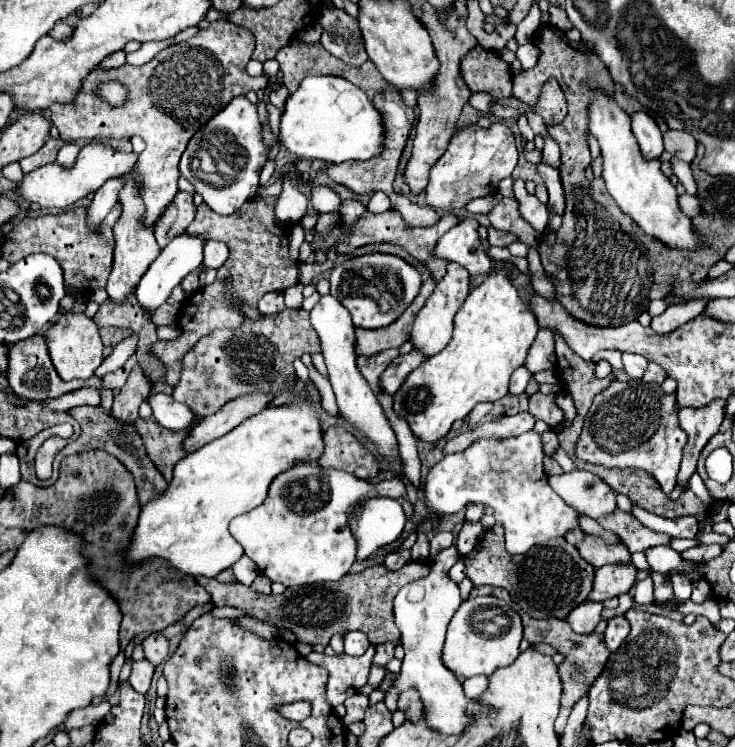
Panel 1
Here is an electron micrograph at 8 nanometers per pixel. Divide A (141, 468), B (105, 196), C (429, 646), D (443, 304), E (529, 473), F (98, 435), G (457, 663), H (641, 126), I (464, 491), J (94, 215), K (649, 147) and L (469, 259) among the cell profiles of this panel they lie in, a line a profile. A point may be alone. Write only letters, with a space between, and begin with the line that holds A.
A F
B J
C
D
E I
G
H K
L

